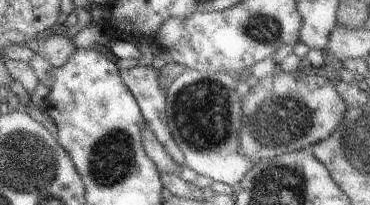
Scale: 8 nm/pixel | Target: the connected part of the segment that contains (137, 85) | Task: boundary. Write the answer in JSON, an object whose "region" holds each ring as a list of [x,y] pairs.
{"region":[[[139,66],[119,70],[124,84],[137,100],[147,126],[166,149],[177,165],[186,167],[184,153],[176,144],[168,126],[165,107],[165,90],[158,83],[158,73],[153,66]]]}

